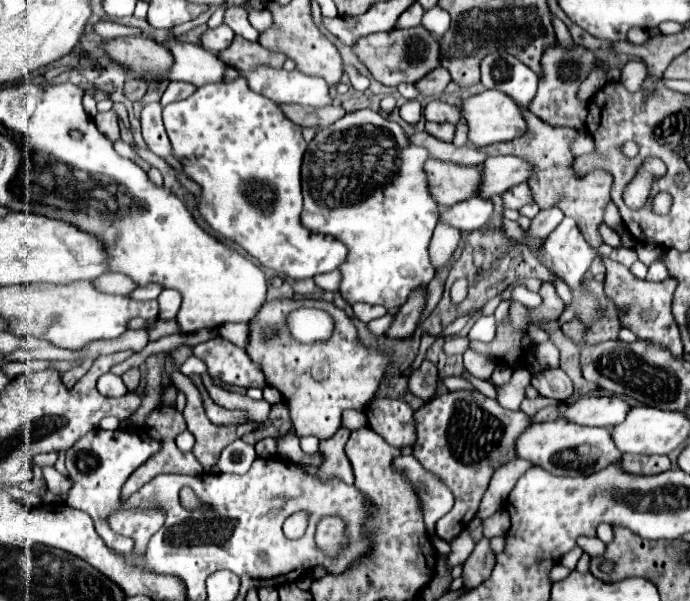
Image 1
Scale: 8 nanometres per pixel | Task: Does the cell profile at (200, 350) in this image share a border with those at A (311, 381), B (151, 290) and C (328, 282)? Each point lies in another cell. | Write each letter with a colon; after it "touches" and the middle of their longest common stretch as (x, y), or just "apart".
A: touches (258, 364)
B: apart
C: apart

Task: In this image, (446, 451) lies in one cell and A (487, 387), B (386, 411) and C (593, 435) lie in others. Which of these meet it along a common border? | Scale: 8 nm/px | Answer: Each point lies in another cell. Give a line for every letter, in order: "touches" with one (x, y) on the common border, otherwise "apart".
A: touches (485, 395)
B: touches (415, 429)
C: touches (519, 438)

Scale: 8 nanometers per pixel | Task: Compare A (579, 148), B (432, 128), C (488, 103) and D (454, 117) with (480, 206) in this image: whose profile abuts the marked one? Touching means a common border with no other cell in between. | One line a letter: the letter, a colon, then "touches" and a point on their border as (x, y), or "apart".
A: apart
B: apart
C: apart
D: apart

